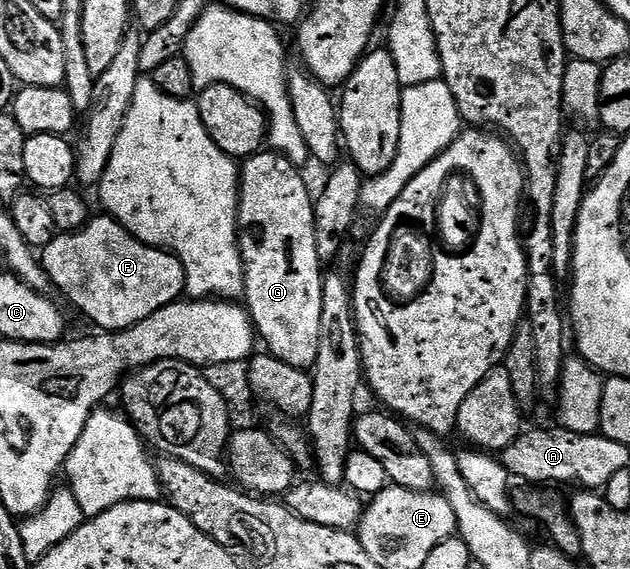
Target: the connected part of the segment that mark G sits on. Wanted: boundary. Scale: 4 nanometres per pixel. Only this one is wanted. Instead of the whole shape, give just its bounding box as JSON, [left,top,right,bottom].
[239,151,324,371]

